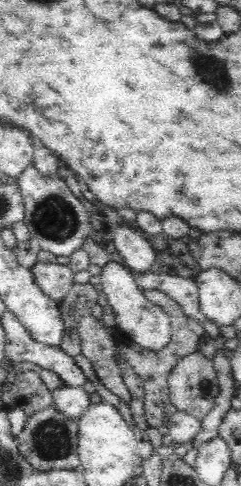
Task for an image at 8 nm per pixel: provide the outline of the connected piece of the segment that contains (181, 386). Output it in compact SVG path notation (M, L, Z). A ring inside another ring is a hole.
M199 351L183 356L169 372L170 402L178 411L203 421L219 394L214 362Z

